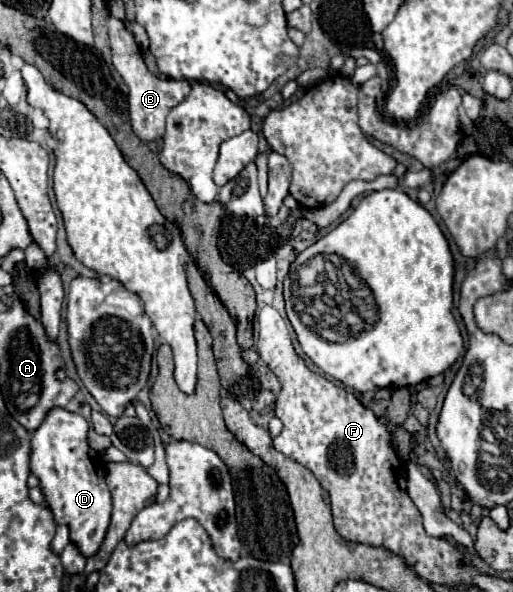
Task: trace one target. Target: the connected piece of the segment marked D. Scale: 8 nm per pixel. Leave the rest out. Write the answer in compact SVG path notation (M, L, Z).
M53 407L31 441L31 473L41 481L41 491L53 511L55 523L65 523L69 527L71 541L79 545L85 557L99 549L111 519L111 493L105 483L105 463L91 451L87 433L89 423L83 415Z

